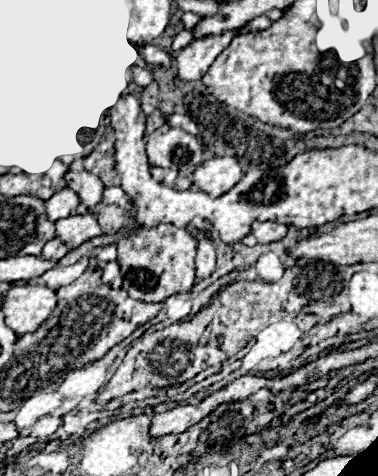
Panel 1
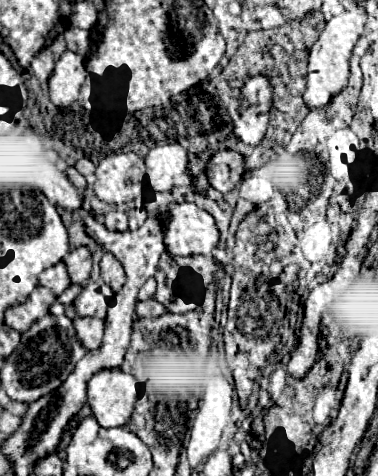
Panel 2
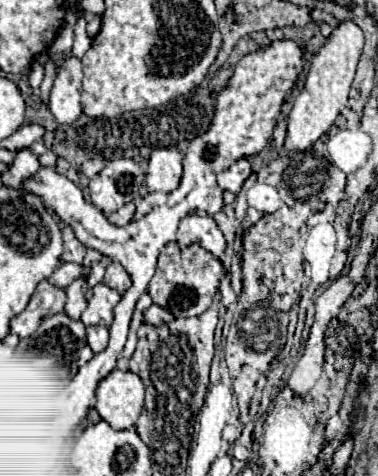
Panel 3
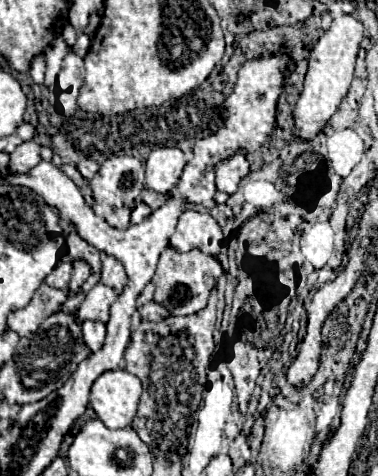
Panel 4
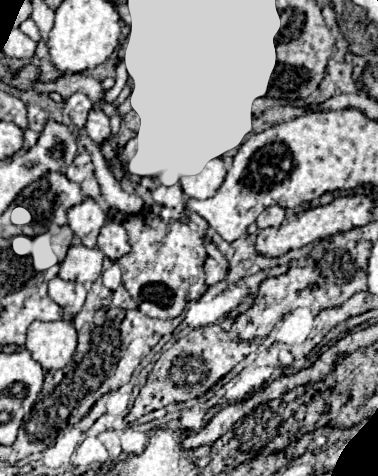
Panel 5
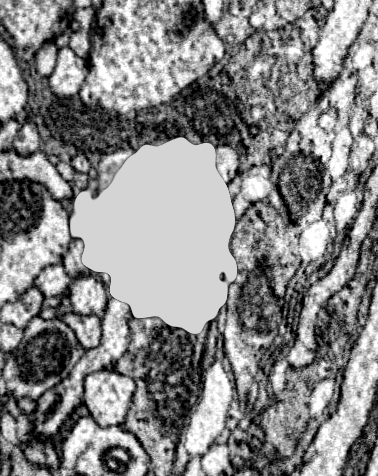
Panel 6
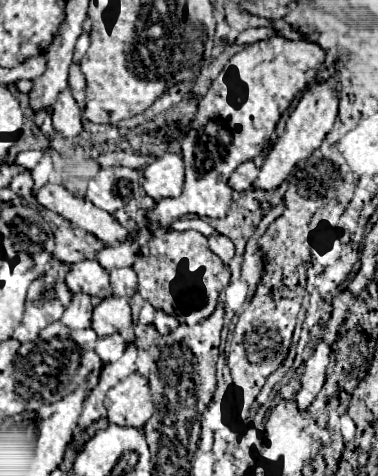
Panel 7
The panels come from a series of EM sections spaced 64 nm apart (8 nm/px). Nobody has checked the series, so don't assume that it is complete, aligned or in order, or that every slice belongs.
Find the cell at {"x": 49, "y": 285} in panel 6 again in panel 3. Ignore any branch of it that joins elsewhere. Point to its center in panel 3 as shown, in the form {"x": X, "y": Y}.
{"x": 62, "y": 278}

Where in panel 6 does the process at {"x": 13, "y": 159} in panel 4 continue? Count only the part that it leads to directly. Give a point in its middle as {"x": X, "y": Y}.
{"x": 27, "y": 142}

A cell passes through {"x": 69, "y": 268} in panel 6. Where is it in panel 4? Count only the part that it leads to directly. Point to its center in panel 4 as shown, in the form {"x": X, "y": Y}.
{"x": 81, "y": 274}

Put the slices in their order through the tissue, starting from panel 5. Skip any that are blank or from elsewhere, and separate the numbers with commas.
5, 7, 1, 3, 4, 2, 6

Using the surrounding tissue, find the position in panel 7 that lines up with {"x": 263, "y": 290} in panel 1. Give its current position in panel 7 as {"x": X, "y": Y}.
{"x": 278, "y": 222}

